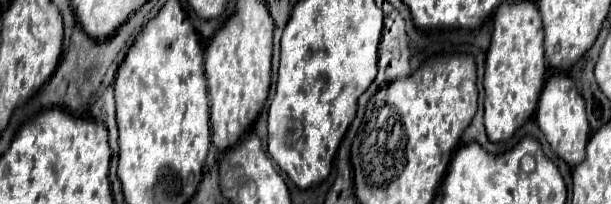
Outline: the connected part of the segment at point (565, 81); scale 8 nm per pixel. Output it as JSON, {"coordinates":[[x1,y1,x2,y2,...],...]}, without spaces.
{"coordinates":[[558,74,558,76,550,76,544,90,540,95,538,102,538,112,536,112,536,122,542,130,542,134,546,136,546,140,550,142,552,150,570,166,576,166,584,160,584,150,588,144,588,134,590,134,590,126,588,126,588,118,586,118,586,108,584,108,584,98,580,96,574,80,566,74]]}

